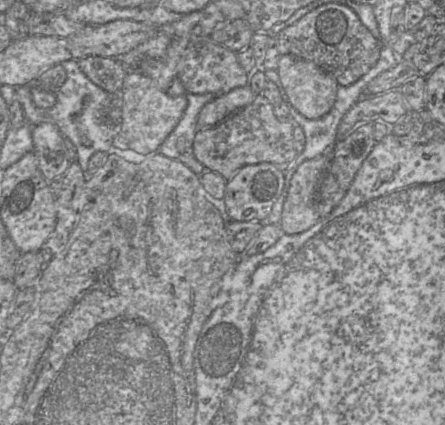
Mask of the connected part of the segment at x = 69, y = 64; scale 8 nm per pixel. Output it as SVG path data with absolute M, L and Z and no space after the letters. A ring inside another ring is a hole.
M66 60L61 65L66 71L66 80L55 93L55 105L47 109L47 112L51 117L51 122L57 126L63 137L68 138L76 147L77 162L81 169L84 172L87 171L92 151L115 154L132 163L142 162L146 156L133 150L122 150L113 146L113 139L119 132L120 126L109 119L109 113L112 110L112 94L105 94L105 90L94 84L81 71L78 60ZM82 144L90 148L86 149Z

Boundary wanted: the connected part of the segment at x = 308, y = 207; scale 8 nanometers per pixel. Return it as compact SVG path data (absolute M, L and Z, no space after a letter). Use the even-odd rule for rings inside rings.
M331 149L303 162L294 173L283 205L279 226L284 234L304 232L319 220L317 192L331 161Z

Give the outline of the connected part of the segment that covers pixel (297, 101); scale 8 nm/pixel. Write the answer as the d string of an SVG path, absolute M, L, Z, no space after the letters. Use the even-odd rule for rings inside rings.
M280 56L277 73L293 107L305 118L316 120L328 114L334 106L339 84L330 74L314 63L293 56Z

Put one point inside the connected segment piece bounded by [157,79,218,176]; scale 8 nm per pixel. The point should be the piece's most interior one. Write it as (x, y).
(179, 144)

